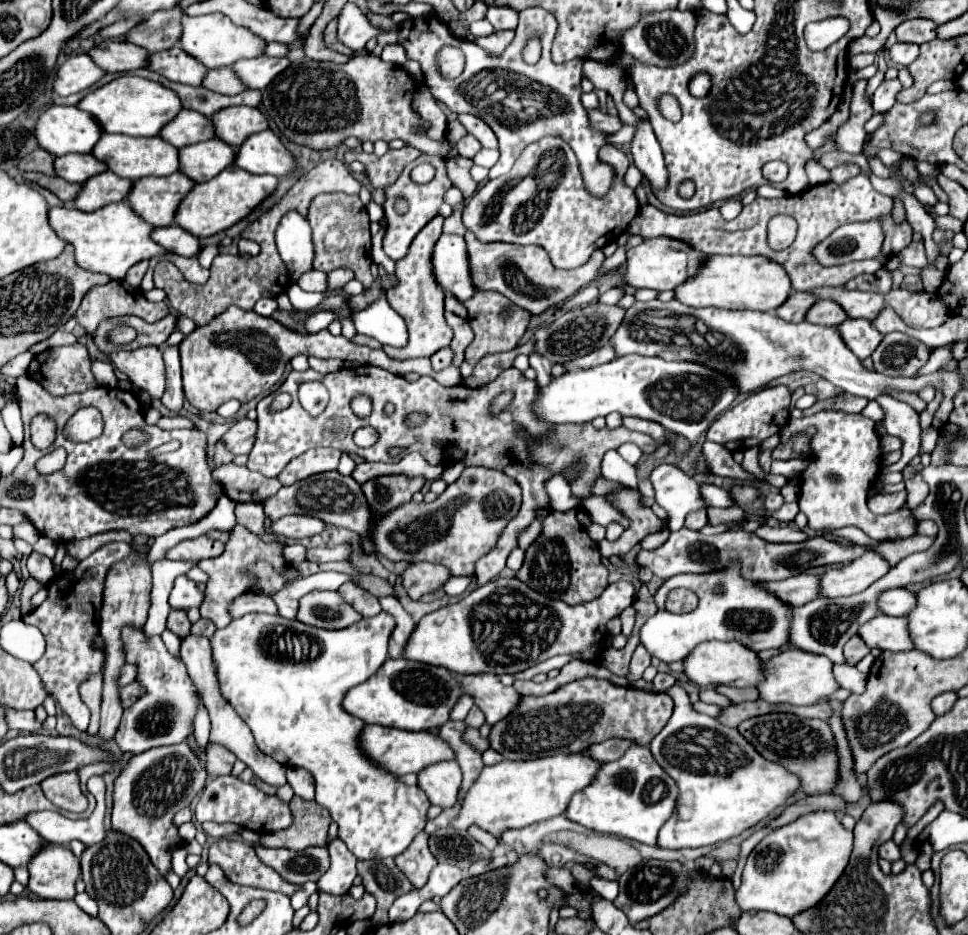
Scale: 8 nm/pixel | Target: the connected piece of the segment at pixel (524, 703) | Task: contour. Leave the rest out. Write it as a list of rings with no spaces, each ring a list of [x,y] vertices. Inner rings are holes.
[[[584,677],[572,683],[566,683],[558,691],[544,695],[544,697],[522,697],[516,705],[516,709],[504,717],[502,721],[494,723],[490,729],[490,749],[498,751],[504,759],[510,761],[526,761],[526,759],[540,759],[540,757],[552,757],[560,753],[578,753],[594,743],[602,743],[606,739],[630,739],[636,745],[646,747],[658,731],[666,725],[666,721],[672,715],[672,699],[666,693],[652,693],[652,691],[640,691],[634,687],[618,687],[606,679],[596,677]]]

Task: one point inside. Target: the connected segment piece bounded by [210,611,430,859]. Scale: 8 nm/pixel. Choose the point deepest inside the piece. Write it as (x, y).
(293, 709)

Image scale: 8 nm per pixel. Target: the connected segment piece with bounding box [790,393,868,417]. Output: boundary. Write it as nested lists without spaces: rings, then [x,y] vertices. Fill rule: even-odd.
[[[842,393],[840,397],[834,397],[832,399],[826,399],[826,401],[818,401],[816,405],[812,405],[810,409],[806,411],[798,411],[798,409],[792,409],[792,417],[806,417],[806,415],[814,415],[814,413],[820,413],[824,411],[824,407],[830,407],[830,411],[846,411],[846,413],[856,413],[856,411],[862,411],[864,407],[868,405],[868,399],[862,399],[862,397],[856,397],[856,395],[848,395],[848,393]]]

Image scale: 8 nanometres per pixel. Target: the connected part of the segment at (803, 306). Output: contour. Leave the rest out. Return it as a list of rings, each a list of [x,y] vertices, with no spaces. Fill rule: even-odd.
[[[806,291],[792,293],[790,299],[786,299],[774,313],[786,321],[800,323],[800,321],[804,321],[804,315],[810,309],[810,303],[816,303],[816,297],[812,297],[810,293],[806,293]]]

